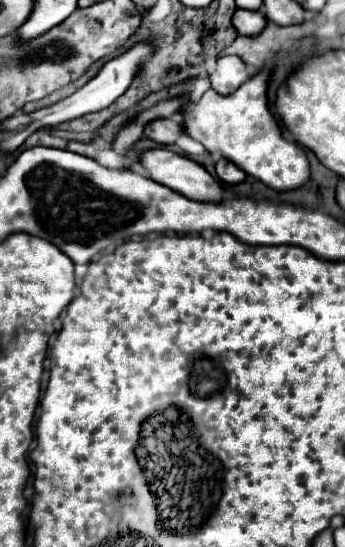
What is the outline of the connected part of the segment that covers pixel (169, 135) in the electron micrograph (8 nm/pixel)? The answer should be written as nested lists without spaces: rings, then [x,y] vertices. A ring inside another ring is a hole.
[[[157,119],[151,125],[147,125],[147,137],[155,139],[157,143],[169,145],[175,143],[183,135],[183,125],[173,119]]]

